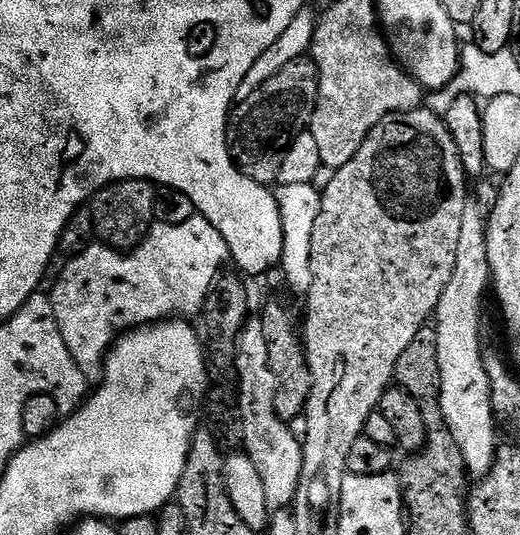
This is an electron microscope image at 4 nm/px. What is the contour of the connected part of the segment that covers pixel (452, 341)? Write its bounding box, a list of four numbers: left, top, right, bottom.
[435,205,499,476]

